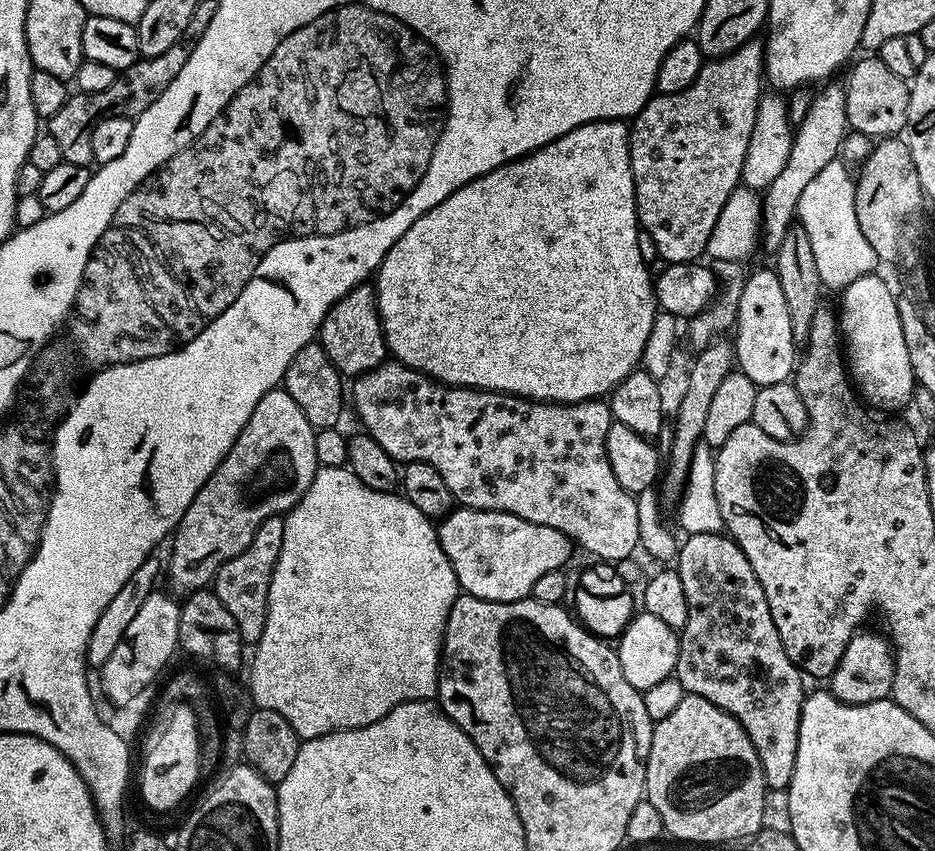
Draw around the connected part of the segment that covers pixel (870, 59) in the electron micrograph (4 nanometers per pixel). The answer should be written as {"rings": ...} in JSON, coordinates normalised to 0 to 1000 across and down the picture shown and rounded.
{"rings":[[[940,65],[925,66],[928,66],[925,71],[917,69],[906,81],[907,94],[902,95],[907,149],[910,154],[921,155],[934,162],[957,161],[968,154],[971,143],[972,95],[960,92],[960,87],[955,87],[948,79],[948,73],[941,71]]]}

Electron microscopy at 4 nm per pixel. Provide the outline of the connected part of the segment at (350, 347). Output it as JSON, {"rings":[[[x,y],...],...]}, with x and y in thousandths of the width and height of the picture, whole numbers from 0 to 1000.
{"rings":[[[397,333],[381,335],[366,351],[357,355],[357,360],[353,360],[340,391],[340,402],[368,444],[383,443],[416,422],[411,384],[402,358],[402,341]]]}

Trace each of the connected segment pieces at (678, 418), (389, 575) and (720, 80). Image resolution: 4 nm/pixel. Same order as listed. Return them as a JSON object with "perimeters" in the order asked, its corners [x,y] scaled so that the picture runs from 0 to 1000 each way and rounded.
{"perimeters":[[[[769,397],[757,408],[743,415],[744,424],[736,432],[734,438],[735,459],[730,464],[729,475],[721,490],[723,499],[719,503],[719,518],[712,526],[712,544],[708,550],[708,563],[704,569],[705,585],[711,593],[723,595],[732,579],[732,570],[738,557],[739,543],[742,542],[743,529],[753,515],[755,486],[768,452],[776,445],[776,439],[785,435],[785,404],[782,398]]],[[[369,548],[367,550],[343,550],[339,549],[338,561],[332,571],[332,576],[327,576],[327,580],[323,580],[323,585],[311,599],[304,606],[304,626],[302,627],[302,651],[297,651],[297,660],[293,665],[293,675],[289,684],[289,698],[287,699],[287,720],[284,722],[284,740],[280,740],[280,750],[272,759],[274,766],[270,771],[270,791],[263,800],[264,807],[268,812],[268,817],[273,823],[274,832],[283,832],[284,834],[295,834],[310,848],[310,853],[314,855],[322,871],[335,870],[341,865],[348,865],[354,860],[366,860],[370,855],[386,855],[387,853],[396,853],[400,848],[404,848],[413,839],[417,839],[417,834],[421,834],[421,830],[433,827],[434,825],[443,825],[444,823],[462,823],[467,817],[471,806],[471,777],[473,774],[473,763],[475,760],[475,741],[477,740],[477,731],[481,722],[481,712],[486,709],[490,699],[490,687],[488,676],[481,665],[481,660],[477,656],[477,651],[471,640],[471,626],[467,617],[456,604],[451,604],[451,599],[447,599],[447,595],[443,595],[440,590],[432,586],[431,582],[424,578],[405,578],[396,571],[391,571],[384,562],[380,559],[376,551]]],[[[805,45],[799,47],[789,59],[785,59],[780,66],[758,69],[751,78],[747,92],[734,106],[725,106],[725,110],[705,110],[698,112],[693,119],[692,125],[684,130],[675,142],[672,152],[672,170],[674,172],[674,190],[676,192],[676,208],[680,220],[680,256],[684,261],[688,276],[697,281],[697,287],[702,290],[702,296],[709,304],[708,307],[716,310],[738,309],[748,307],[754,300],[759,275],[768,261],[768,251],[772,251],[772,242],[781,233],[781,228],[786,221],[793,220],[793,207],[795,204],[795,193],[798,186],[799,172],[801,170],[802,160],[805,156],[807,132],[811,129],[812,118],[815,112],[813,98],[816,100],[819,94],[817,82],[817,62],[819,60],[816,51],[812,52],[812,46]]]]}

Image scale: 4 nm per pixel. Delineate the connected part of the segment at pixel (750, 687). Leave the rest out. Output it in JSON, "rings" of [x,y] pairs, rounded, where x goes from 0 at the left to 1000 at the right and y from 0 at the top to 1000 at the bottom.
{"rings":[[[769,625],[742,626],[733,629],[730,633],[721,667],[729,679],[729,693],[734,693],[736,730],[726,744],[727,763],[721,793],[725,801],[729,801],[735,817],[750,818],[764,825],[764,830],[776,834],[795,853],[802,872],[806,872],[822,927],[842,927],[853,886],[853,853],[862,817],[861,796],[841,769],[828,726],[824,726],[819,698],[787,636]]]}

